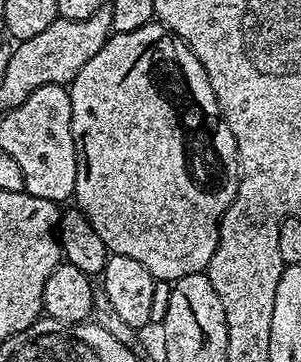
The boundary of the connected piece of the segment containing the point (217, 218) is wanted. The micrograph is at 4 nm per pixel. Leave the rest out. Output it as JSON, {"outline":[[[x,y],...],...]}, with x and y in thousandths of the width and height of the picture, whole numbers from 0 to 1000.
{"outline":[[[515,55],[478,77],[452,77],[452,88],[409,94],[369,91],[365,105],[266,188],[246,224],[229,229],[233,273],[239,276],[239,387],[252,398],[259,472],[252,475],[252,519],[243,555],[256,577],[286,594],[286,605],[319,630],[319,652],[346,663],[369,702],[439,707],[462,729],[478,729],[492,751],[528,779],[591,779],[611,762],[668,757],[704,718],[704,696],[718,696],[724,671],[724,624],[738,613],[744,586],[771,564],[791,528],[797,472],[791,464],[791,401],[784,376],[771,376],[771,354],[757,354],[738,304],[724,296],[718,254],[704,254],[704,232],[691,221],[691,199],[678,199],[678,177],[631,138],[631,124],[588,105],[555,72]]]}

